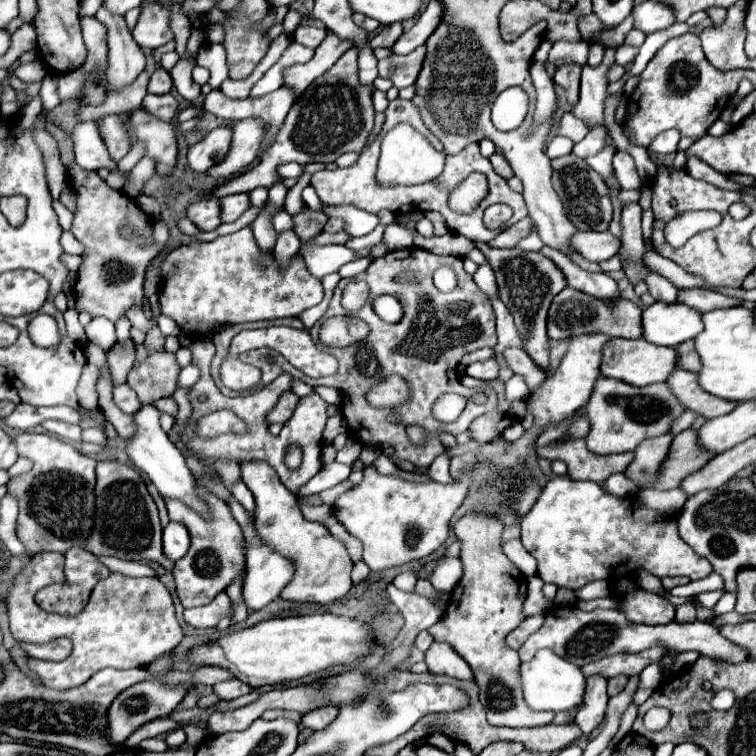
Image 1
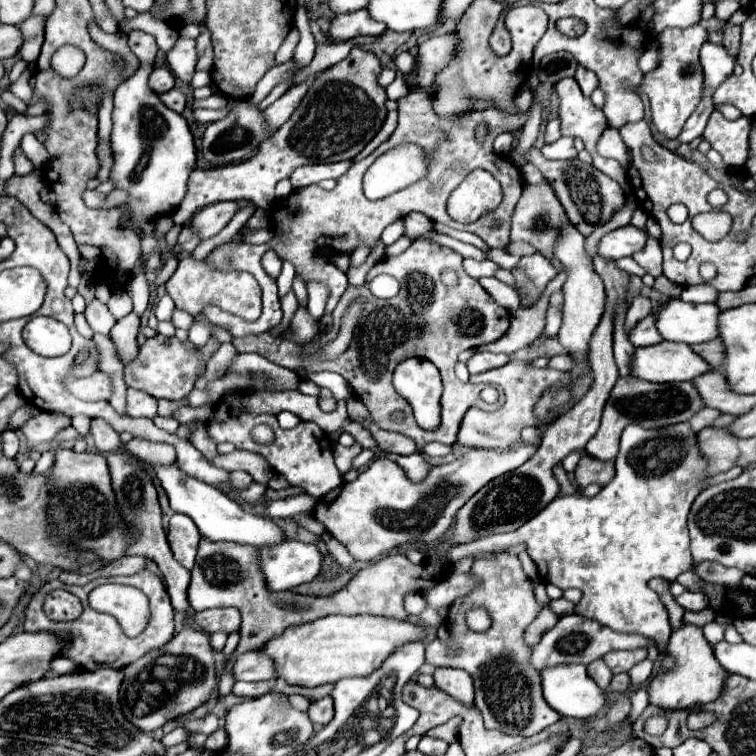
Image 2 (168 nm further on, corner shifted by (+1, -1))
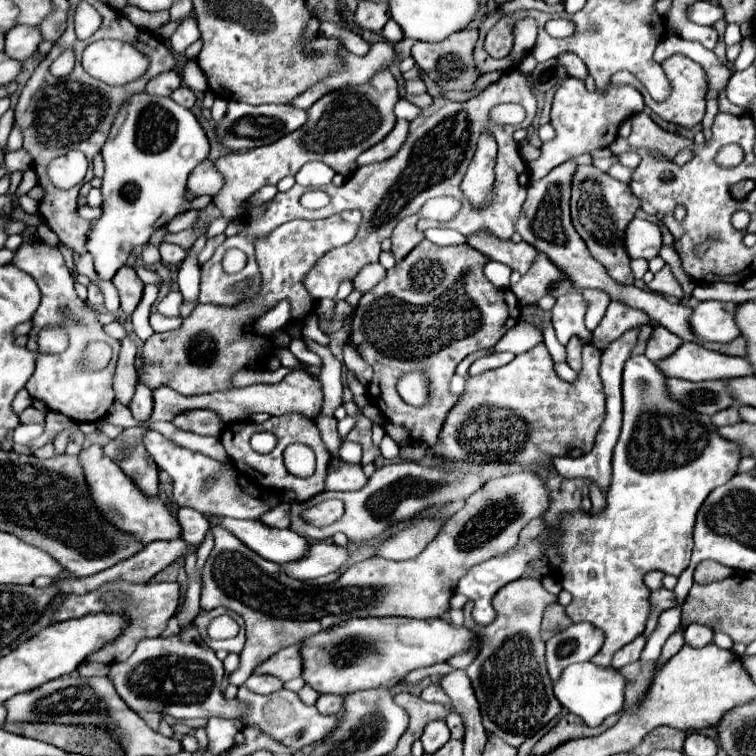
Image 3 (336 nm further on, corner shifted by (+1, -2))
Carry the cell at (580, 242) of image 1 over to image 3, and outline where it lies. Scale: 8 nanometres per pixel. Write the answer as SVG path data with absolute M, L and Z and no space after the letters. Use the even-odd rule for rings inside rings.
M633 218L625 230L625 248L631 258L651 260L661 248L659 228L647 220Z

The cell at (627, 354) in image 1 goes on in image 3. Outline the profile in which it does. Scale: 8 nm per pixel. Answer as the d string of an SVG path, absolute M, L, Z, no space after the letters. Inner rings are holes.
M683 342L671 356L655 362L655 366L667 378L683 378L692 382L754 375L745 358L723 356L695 342Z

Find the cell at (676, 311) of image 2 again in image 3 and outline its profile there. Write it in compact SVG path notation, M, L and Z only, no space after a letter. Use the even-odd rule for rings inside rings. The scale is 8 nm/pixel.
M699 302L689 318L697 343L731 342L737 338L739 328L735 324L735 308L737 306L731 302Z

